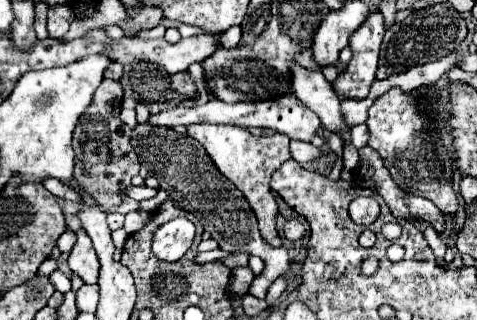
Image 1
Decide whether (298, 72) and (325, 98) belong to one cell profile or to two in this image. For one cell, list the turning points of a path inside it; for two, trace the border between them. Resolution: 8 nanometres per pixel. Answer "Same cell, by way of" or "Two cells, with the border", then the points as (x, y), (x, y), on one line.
Same cell, by way of (316, 96)

